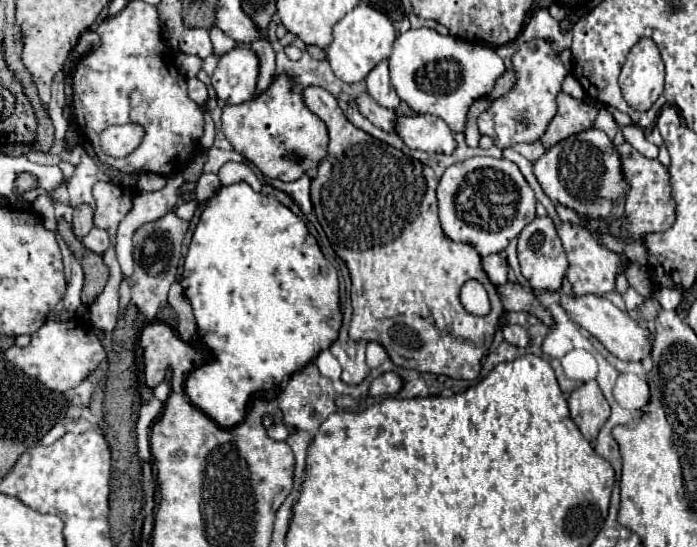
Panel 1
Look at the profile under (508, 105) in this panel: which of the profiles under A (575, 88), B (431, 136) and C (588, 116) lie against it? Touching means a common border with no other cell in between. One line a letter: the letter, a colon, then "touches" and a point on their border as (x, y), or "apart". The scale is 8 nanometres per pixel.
A: touches (562, 81)
B: apart
C: touches (554, 116)

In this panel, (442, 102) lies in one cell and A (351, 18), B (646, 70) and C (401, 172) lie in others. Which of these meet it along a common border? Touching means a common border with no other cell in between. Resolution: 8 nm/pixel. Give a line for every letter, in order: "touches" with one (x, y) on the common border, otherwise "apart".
A: touches (392, 48)
B: apart
C: apart

